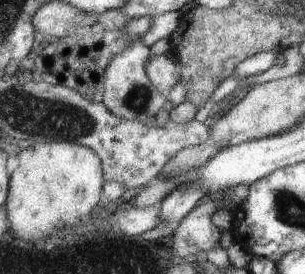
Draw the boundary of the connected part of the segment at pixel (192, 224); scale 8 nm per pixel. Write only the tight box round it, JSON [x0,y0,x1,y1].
[172,197,222,258]

